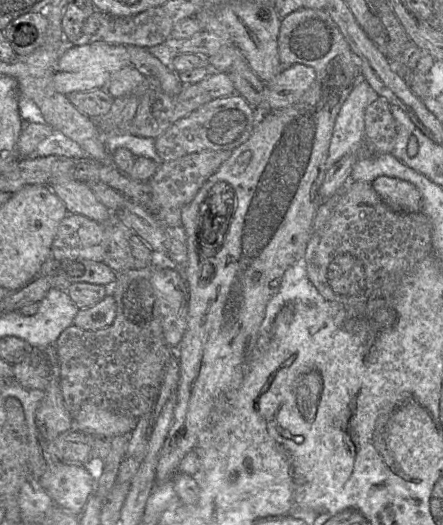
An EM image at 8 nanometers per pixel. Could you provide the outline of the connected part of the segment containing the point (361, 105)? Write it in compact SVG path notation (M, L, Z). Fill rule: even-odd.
M365 79L353 86L336 118L326 160L326 173L343 156L350 153L358 155L365 135L365 110L378 99L379 94Z

